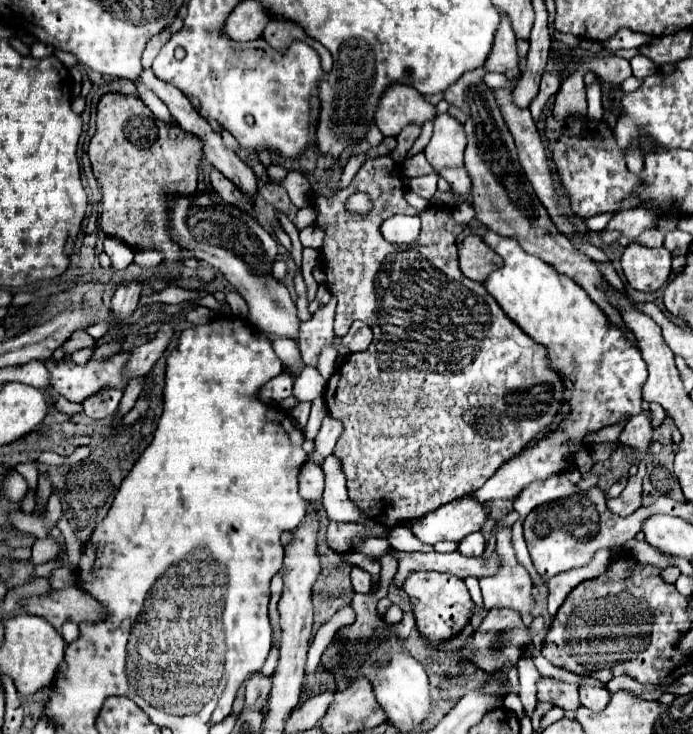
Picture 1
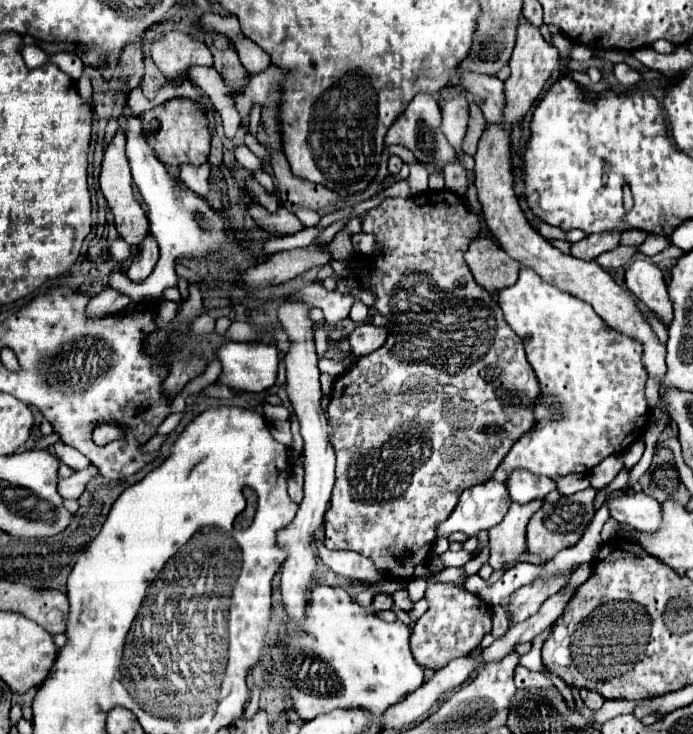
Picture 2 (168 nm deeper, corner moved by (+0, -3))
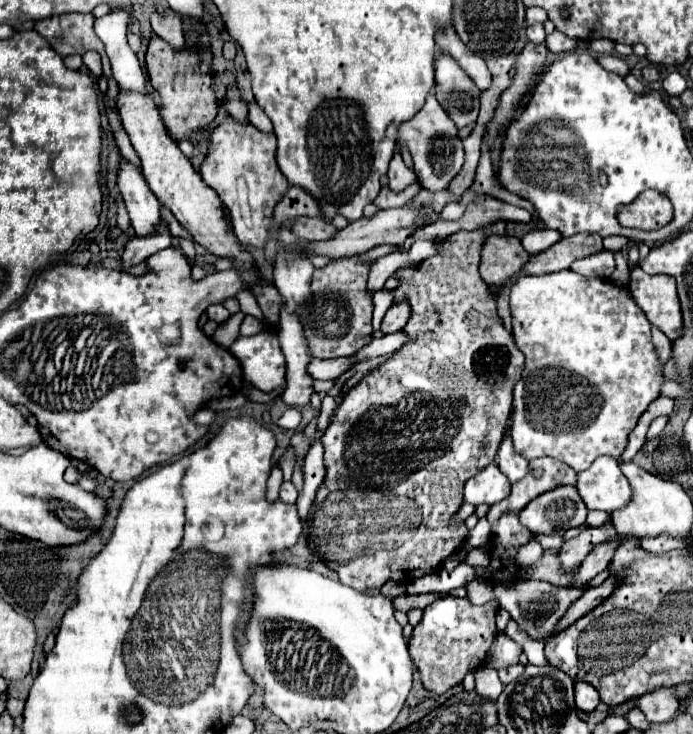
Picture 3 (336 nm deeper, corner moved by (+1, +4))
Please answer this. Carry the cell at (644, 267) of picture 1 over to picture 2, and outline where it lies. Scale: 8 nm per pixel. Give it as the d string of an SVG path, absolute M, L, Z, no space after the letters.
M636 258L626 270L628 290L642 300L652 312L656 312L664 324L670 324L672 302L666 292L666 280L660 266L646 258Z

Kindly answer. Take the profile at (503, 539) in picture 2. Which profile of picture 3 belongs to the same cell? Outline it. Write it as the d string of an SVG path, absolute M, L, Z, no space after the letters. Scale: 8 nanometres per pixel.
M553 457L533 459L533 461L529 461L529 473L521 481L513 483L511 495L507 499L503 499L501 503L497 503L489 509L487 519L491 525L495 525L495 521L503 513L519 513L537 495L551 491L555 487L573 485L573 483L577 483L577 473L569 465L565 465Z

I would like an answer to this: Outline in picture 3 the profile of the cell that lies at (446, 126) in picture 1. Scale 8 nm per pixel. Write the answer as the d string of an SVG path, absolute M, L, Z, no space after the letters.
M439 51L435 59L435 97L459 129L477 121L479 95L479 87L459 63L449 53Z

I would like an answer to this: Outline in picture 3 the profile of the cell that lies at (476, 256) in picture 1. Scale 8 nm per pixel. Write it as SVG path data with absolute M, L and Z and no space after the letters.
M491 235L481 251L479 275L487 285L505 285L525 263L529 253L513 235Z

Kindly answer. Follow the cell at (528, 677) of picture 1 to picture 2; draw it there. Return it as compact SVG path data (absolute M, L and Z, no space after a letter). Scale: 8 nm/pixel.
M552 626L547 628L544 634L540 634L540 636L532 642L532 644L534 644L534 648L532 648L530 652L520 656L520 665L526 667L528 670L540 670L540 644L544 642L546 634L549 634L551 629Z

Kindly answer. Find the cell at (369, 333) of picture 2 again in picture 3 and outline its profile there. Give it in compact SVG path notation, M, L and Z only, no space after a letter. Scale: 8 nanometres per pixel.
M403 301L403 303L395 303L395 305L389 307L387 315L383 317L381 331L383 331L383 333L399 331L399 329L403 329L403 327L407 325L409 317L411 317L411 307L409 307L409 303L405 303L405 301Z

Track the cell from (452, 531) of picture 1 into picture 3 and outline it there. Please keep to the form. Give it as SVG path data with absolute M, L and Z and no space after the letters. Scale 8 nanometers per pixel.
M489 463L483 471L467 479L465 483L465 503L471 505L495 505L511 493L509 479L499 471L495 463Z

